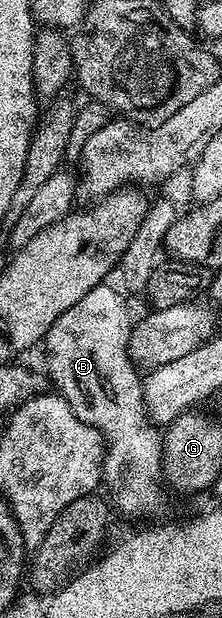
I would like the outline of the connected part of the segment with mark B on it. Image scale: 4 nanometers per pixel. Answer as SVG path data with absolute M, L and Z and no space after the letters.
M104 283L93 287L89 295L77 299L69 311L65 311L49 327L45 338L47 345L46 376L60 397L64 397L73 407L73 415L103 436L103 476L105 485L112 489L110 500L123 513L131 517L153 516L163 509L163 438L147 415L147 404L143 401L141 373L128 357L133 316L127 310L123 297L111 286Z

